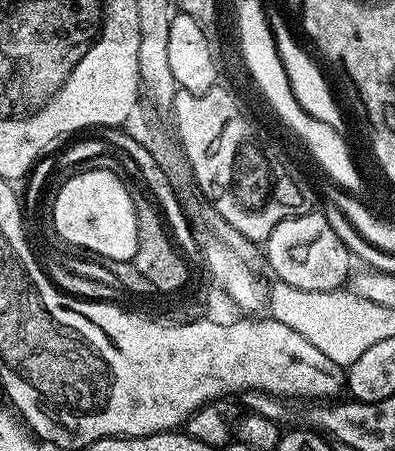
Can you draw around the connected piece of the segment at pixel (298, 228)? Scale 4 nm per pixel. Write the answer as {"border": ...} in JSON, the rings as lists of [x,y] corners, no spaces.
{"border":[[[301,211],[297,217],[286,219],[270,231],[266,242],[268,265],[281,281],[290,283],[302,291],[330,291],[339,289],[348,277],[348,268],[354,265],[354,258],[348,249],[334,235],[334,227],[326,223],[323,212]]]}

